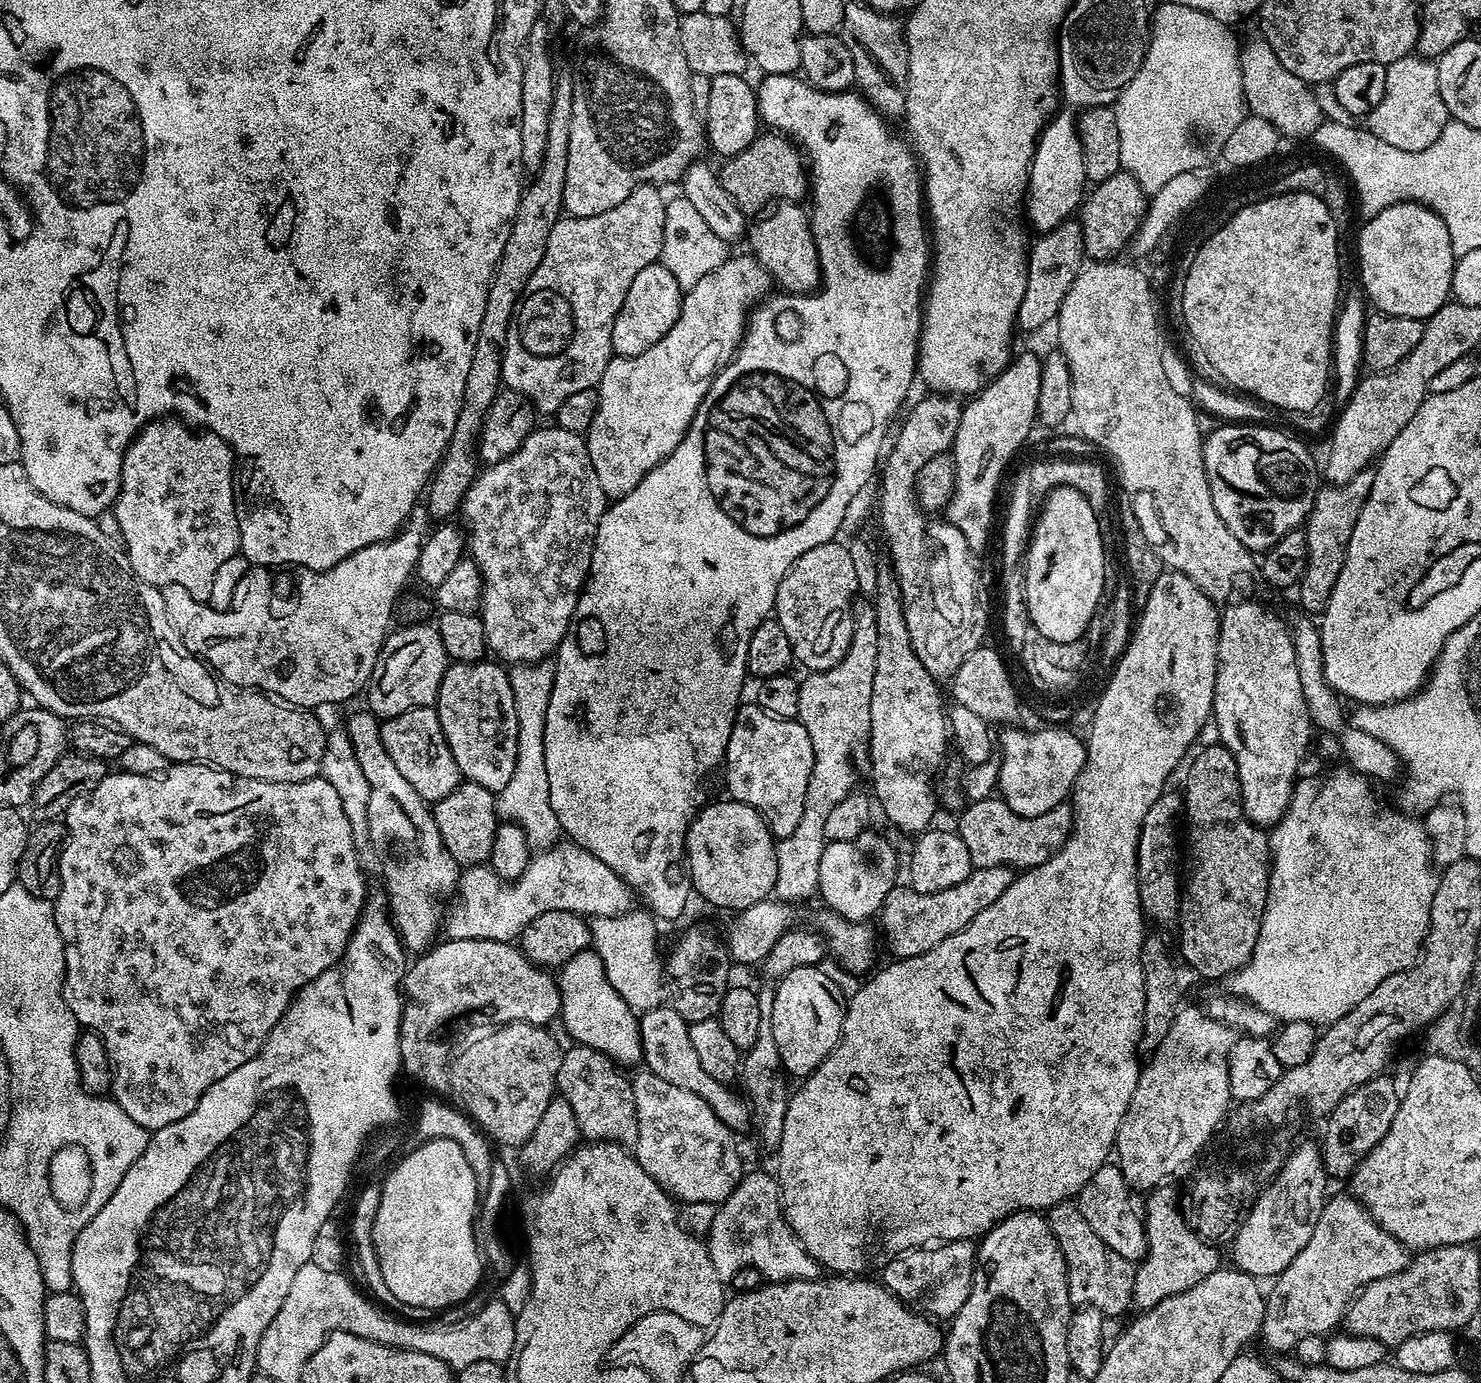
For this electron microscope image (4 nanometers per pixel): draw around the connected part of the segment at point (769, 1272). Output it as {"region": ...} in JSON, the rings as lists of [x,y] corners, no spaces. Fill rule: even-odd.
{"region":[[[771,1171],[751,1172],[713,1211],[717,1212],[712,1216],[706,1243],[710,1262],[714,1262],[714,1270],[718,1270],[718,1278],[730,1282],[736,1271],[754,1267],[768,1282],[817,1279],[822,1272],[820,1264],[802,1246],[784,1217],[779,1180]]]}

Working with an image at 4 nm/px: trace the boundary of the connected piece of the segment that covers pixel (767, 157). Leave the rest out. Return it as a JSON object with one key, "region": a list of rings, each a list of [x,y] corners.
{"region":[[[780,134],[764,135],[757,135],[755,142],[746,146],[746,150],[737,156],[727,157],[721,163],[724,165],[718,168],[720,184],[726,194],[747,214],[759,213],[777,202],[803,201],[810,188],[810,176],[797,145]]]}

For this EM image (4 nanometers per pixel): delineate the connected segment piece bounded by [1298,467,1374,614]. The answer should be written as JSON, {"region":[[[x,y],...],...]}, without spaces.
{"region":[[[1371,467],[1363,468],[1355,473],[1354,478],[1345,484],[1328,484],[1317,491],[1312,513],[1303,525],[1308,557],[1305,570],[1298,583],[1300,604],[1305,613],[1323,613],[1330,602],[1330,594],[1334,590],[1334,582],[1338,582],[1338,574],[1342,574],[1342,566],[1346,558],[1346,550],[1350,542],[1350,534],[1354,534],[1354,522],[1358,522],[1358,514],[1362,514],[1362,506],[1374,486],[1374,471]]]}

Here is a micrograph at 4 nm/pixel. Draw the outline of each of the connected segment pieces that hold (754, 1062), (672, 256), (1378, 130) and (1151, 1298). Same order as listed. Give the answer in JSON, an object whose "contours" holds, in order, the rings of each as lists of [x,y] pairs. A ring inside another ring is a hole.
{"contours":[[[[775,987],[759,989],[760,1009],[762,1010],[762,1026],[758,1026],[758,1042],[747,1049],[742,1056],[743,1091],[750,1101],[751,1111],[754,1113],[754,1132],[756,1136],[771,1150],[779,1149],[782,1142],[782,1122],[786,1122],[786,1106],[790,1095],[789,1081],[780,1066],[778,1045],[774,1042],[772,1033],[772,1003],[774,1002]],[[785,1080],[785,1081],[784,1081]],[[748,1091],[748,1092],[747,1092]]],[[[676,194],[664,205],[666,210],[666,222],[662,230],[662,250],[660,251],[659,263],[674,274],[675,281],[681,290],[693,288],[701,278],[706,278],[710,270],[718,270],[730,256],[730,244],[709,229],[708,223],[697,213],[693,203],[688,202],[684,195]]],[[[1413,54],[1388,64],[1386,70],[1386,93],[1378,106],[1368,113],[1366,127],[1382,142],[1398,150],[1417,153],[1437,141],[1450,119],[1438,90],[1437,66],[1431,59]]],[[[1172,1186],[1153,1188],[1147,1193],[1148,1201],[1142,1206],[1145,1234],[1148,1239],[1147,1256],[1136,1264],[1132,1303],[1137,1309],[1153,1308],[1166,1298],[1198,1286],[1202,1278],[1214,1274],[1222,1266],[1219,1247],[1213,1246],[1184,1221],[1178,1192]]]]}

